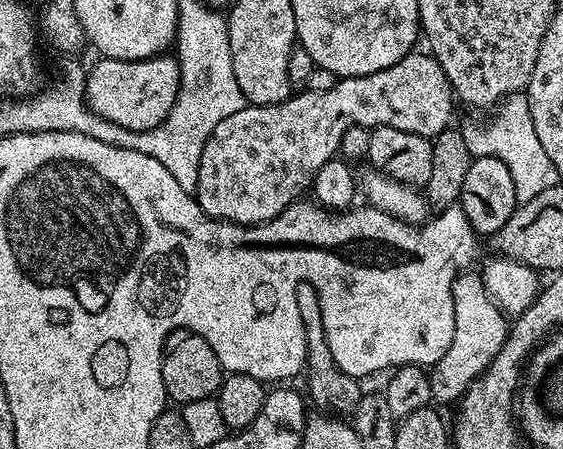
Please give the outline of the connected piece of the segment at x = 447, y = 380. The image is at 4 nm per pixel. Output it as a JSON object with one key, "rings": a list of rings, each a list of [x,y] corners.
{"rings":[[[465,271],[453,281],[453,314],[455,315],[455,335],[451,339],[451,347],[431,367],[429,382],[431,383],[431,395],[433,401],[439,403],[446,397],[447,400],[456,402],[464,397],[466,389],[470,388],[488,369],[490,363],[497,358],[499,351],[503,347],[507,336],[507,317],[502,313],[500,307],[493,302],[485,290],[485,283],[480,276],[473,271]]]}

